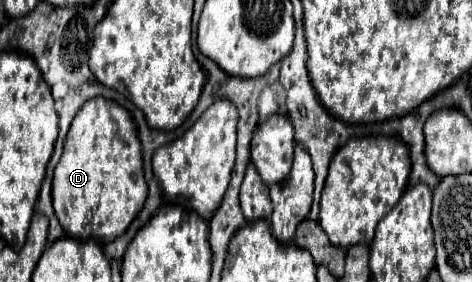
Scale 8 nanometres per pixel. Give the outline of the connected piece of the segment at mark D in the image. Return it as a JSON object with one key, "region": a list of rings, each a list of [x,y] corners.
{"region":[[[94,98],[84,104],[84,108],[76,114],[74,124],[70,126],[62,158],[56,164],[52,180],[52,200],[56,216],[68,236],[74,236],[78,240],[104,240],[102,244],[106,244],[106,240],[110,242],[118,238],[122,232],[126,232],[126,228],[130,226],[130,222],[140,212],[146,200],[140,140],[126,108],[106,98]]]}

